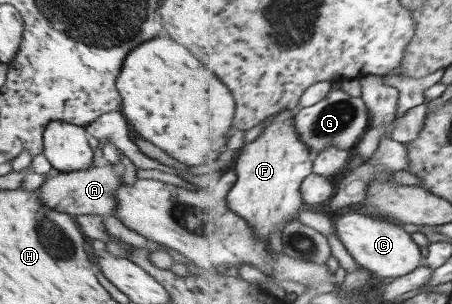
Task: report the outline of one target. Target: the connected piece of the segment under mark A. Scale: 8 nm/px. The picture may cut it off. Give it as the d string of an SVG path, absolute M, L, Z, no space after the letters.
M105 161L95 163L87 169L61 174L52 174L37 188L40 204L61 213L75 215L114 215L116 213L116 189L120 186L119 171L115 165Z

